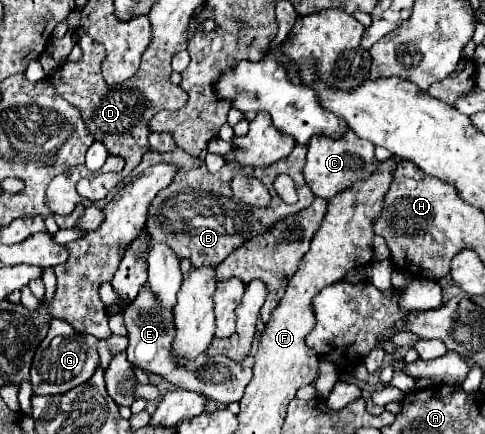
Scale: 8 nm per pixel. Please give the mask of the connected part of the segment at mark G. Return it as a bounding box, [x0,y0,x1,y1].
[31,320,99,396]

